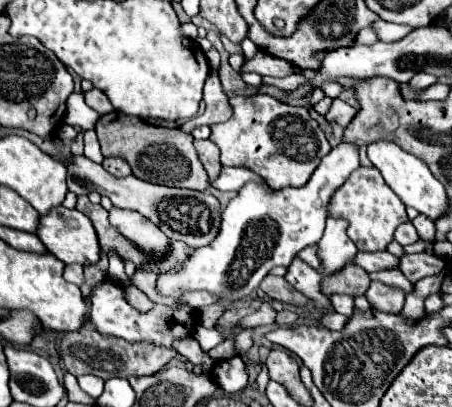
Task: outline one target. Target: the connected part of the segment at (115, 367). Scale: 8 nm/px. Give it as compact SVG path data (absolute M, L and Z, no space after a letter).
M85 321L81 329L67 333L61 341L61 351L63 351L63 363L71 375L79 377L89 373L101 379L111 379L111 375L125 379L131 375L155 375L178 354L173 348L157 347L153 343L141 343L141 341L129 343L119 337L101 335L91 321Z

